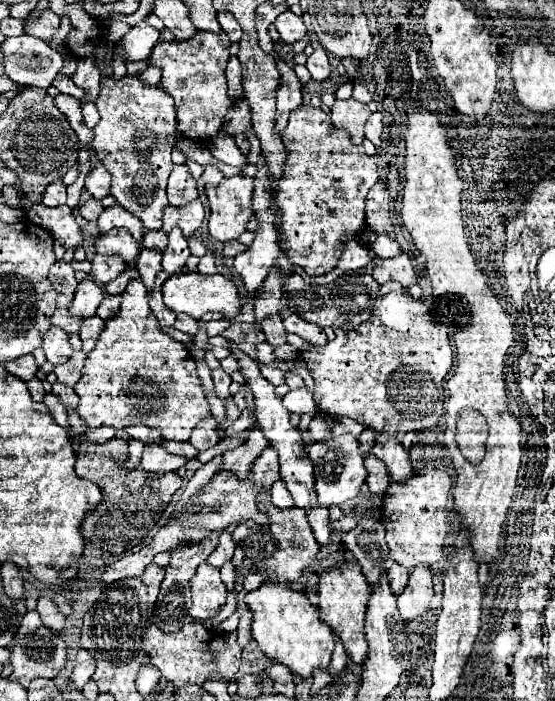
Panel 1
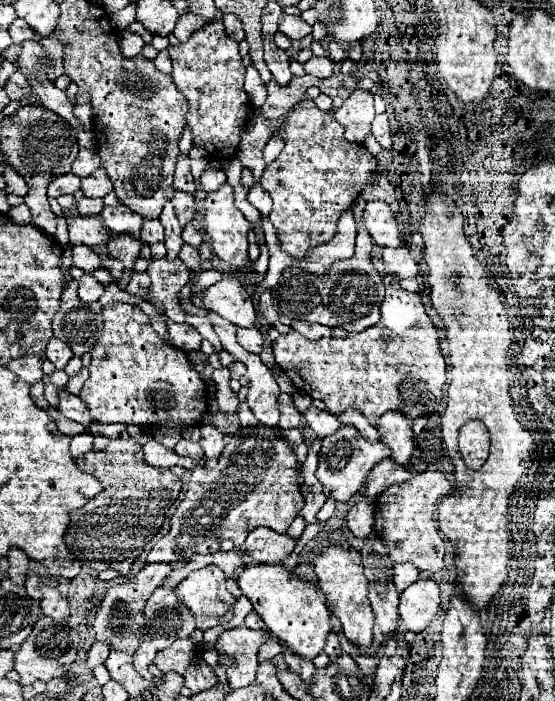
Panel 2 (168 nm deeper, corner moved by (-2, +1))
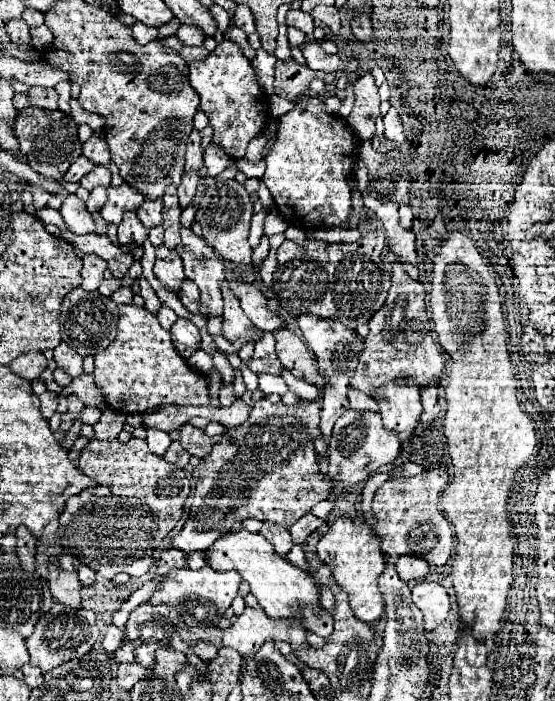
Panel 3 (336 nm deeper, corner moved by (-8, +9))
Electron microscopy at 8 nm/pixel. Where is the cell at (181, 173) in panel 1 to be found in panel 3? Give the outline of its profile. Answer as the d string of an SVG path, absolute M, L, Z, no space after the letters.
M191 130L187 142L187 160L185 170L201 170L203 168L203 148L201 148L201 132Z

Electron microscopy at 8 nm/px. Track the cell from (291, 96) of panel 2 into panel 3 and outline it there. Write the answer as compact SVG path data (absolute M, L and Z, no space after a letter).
M293 58L291 60L277 60L275 64L275 94L287 100L297 100L299 96L305 94L309 88L309 82L313 78L323 80L325 84L335 84L335 74L325 74L325 72L315 72L307 68L305 64L297 64Z

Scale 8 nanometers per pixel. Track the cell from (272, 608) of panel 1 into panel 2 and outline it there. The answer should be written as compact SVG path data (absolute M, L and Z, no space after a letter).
M269 564L247 566L235 578L243 594L251 600L255 612L263 618L267 630L277 636L293 654L305 660L313 660L317 654L323 652L325 640L331 632L331 612L319 588L293 576L281 566Z

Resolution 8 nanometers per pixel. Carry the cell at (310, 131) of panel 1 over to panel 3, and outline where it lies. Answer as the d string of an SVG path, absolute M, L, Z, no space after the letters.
M303 96L291 112L279 118L277 140L273 152L265 158L267 170L261 180L269 188L275 200L275 208L287 224L297 226L301 230L349 226L349 216L353 206L351 206L351 188L347 184L351 180L351 170L359 158L359 146L361 140L355 136L353 128L349 128L349 124L343 118L329 116L323 108L323 100L317 96Z

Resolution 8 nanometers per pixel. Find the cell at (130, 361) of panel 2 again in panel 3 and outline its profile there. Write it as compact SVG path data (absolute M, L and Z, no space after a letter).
M135 304L119 306L117 328L117 340L95 356L93 372L95 384L103 390L103 396L113 410L127 414L143 414L161 404L209 404L207 378L199 372L193 372L187 362L177 356L177 350L171 342L171 334L161 328L153 314Z

